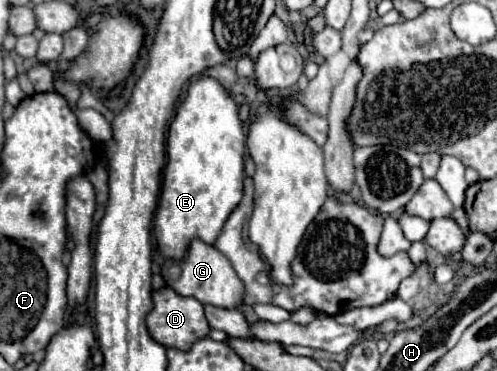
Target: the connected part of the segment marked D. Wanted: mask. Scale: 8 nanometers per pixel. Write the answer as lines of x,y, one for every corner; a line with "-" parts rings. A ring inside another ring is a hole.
165,287
159,293
153,293
153,301
155,301
155,307
149,313
147,329
157,343
161,343
165,347
175,347
175,349
187,351
187,349
191,349
191,345
195,341
205,339
209,335
211,327
207,325
203,305
195,297
181,297
171,287

